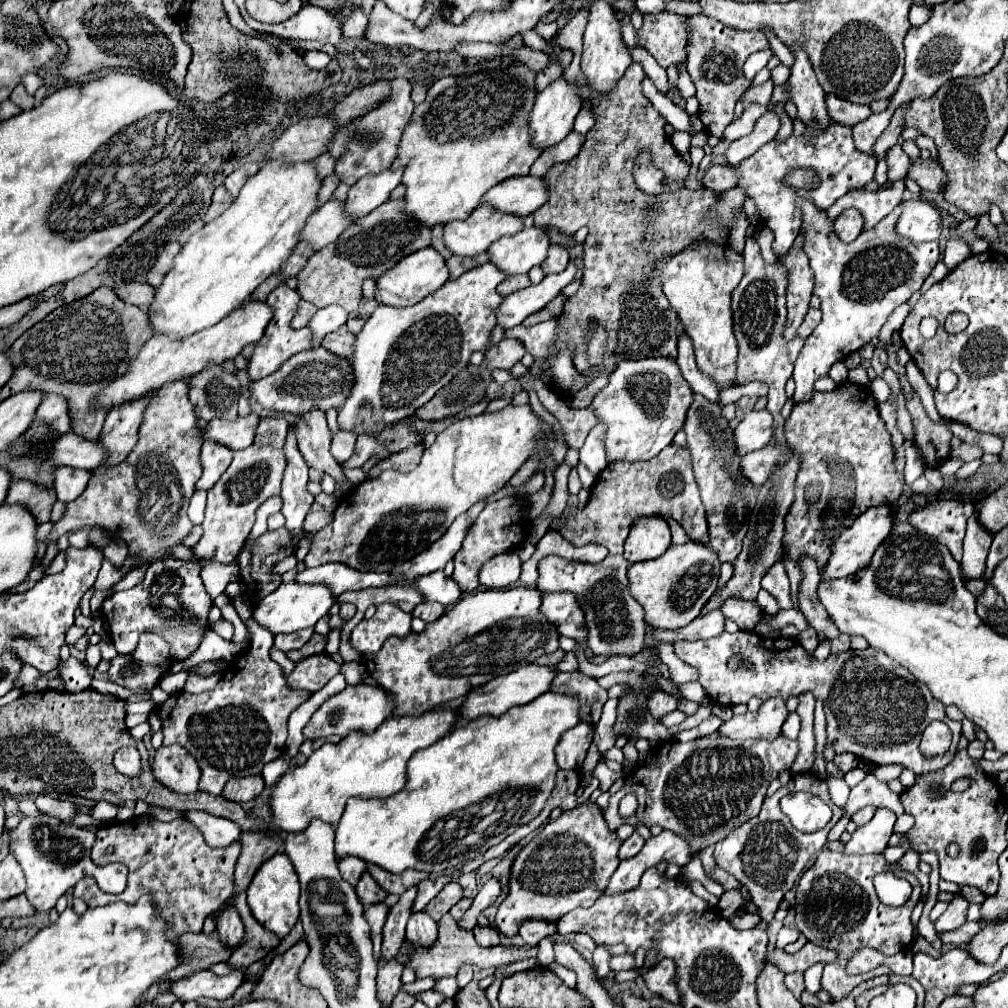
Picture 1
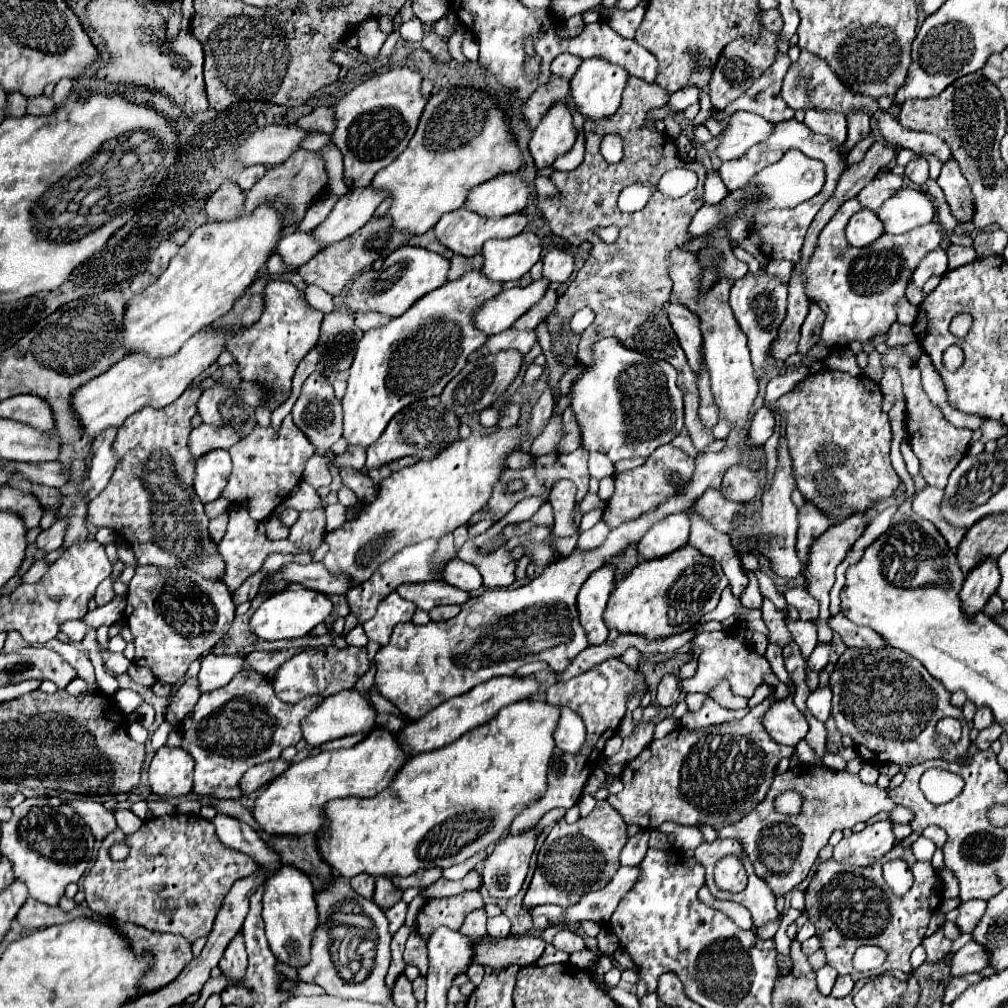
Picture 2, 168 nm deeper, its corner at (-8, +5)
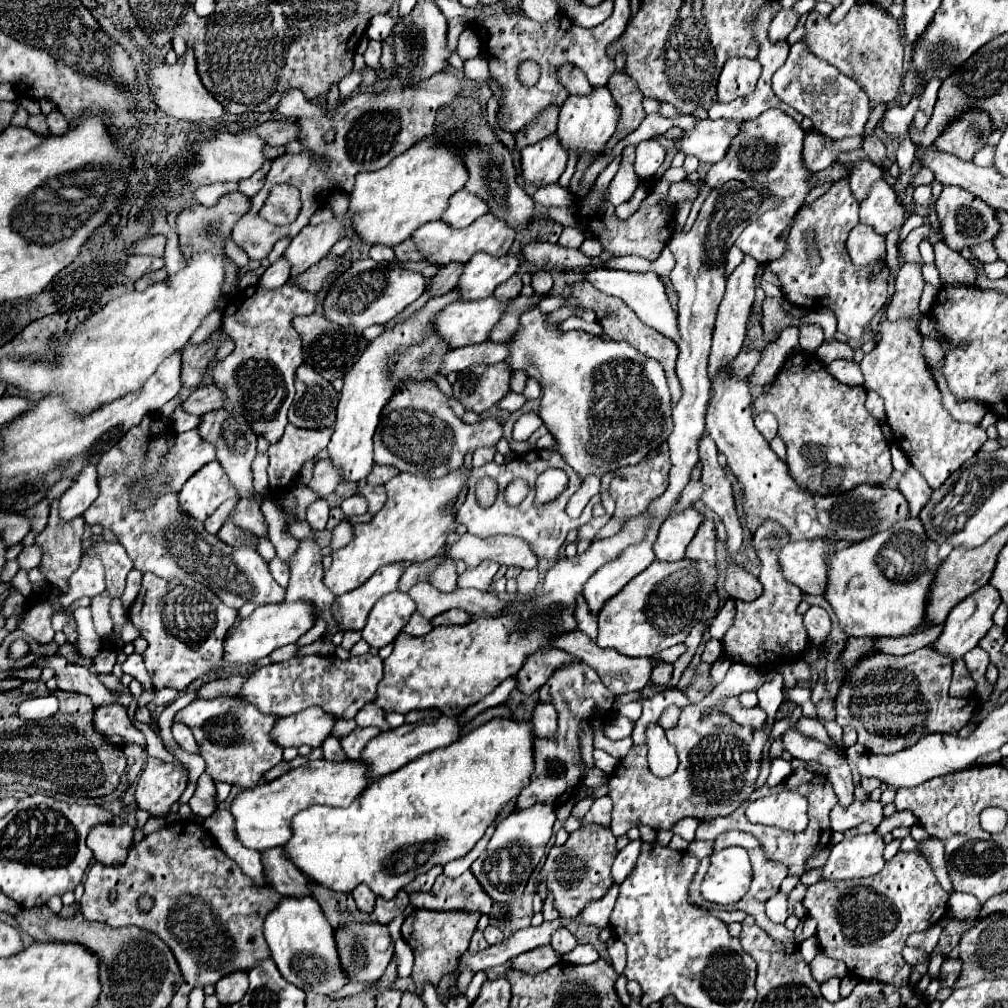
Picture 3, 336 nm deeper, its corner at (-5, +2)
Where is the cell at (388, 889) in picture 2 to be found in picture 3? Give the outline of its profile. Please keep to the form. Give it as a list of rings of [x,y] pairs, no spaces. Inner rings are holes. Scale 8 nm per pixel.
[[[401,890],[397,894],[397,898],[393,898],[389,902],[385,902],[383,898],[377,898],[377,906],[373,910],[373,920],[379,924],[389,924],[393,918],[403,914],[407,904],[409,904],[409,894],[405,890]]]

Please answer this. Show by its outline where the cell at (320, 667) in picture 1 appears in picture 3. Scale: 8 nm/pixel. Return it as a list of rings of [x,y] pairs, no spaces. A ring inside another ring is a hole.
[[[373,654],[351,656],[349,660],[341,660],[337,656],[295,656],[287,662],[271,664],[251,674],[237,696],[257,706],[263,714],[271,714],[275,718],[285,718],[311,706],[319,706],[333,718],[353,718],[365,704],[375,700],[381,678],[383,660]]]

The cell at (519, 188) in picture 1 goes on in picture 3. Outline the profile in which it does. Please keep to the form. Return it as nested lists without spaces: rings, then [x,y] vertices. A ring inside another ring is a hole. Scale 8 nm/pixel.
[[[459,190],[449,198],[449,206],[447,206],[445,214],[441,216],[441,220],[445,220],[445,224],[449,224],[449,226],[465,228],[475,218],[479,218],[481,214],[487,214],[487,212],[489,212],[489,208],[485,206],[485,202],[481,202],[481,198],[477,198],[475,194],[469,194],[467,190]]]

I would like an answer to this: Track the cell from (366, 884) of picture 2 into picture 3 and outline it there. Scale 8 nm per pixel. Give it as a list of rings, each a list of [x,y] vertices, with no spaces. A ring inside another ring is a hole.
[[[357,886],[357,888],[353,890],[353,898],[355,898],[355,904],[357,904],[357,908],[359,908],[361,912],[367,912],[367,914],[373,912],[377,896],[375,896],[367,886]]]

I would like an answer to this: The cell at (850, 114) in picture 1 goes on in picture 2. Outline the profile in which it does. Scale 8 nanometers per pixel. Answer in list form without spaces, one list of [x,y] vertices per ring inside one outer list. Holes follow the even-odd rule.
[[[856,109],[852,111],[846,121],[848,121],[848,139],[846,139],[846,147],[854,147],[860,139],[864,139],[864,135],[870,133],[872,125],[870,125],[872,115],[866,109]]]

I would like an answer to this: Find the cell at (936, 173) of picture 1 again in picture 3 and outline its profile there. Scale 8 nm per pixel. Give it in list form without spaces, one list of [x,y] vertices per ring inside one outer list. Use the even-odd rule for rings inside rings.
[[[945,186],[939,200],[937,200],[937,216],[939,216],[939,222],[941,222],[941,234],[943,234],[943,240],[949,248],[957,250],[957,252],[963,252],[963,250],[969,250],[973,248],[975,244],[981,244],[981,242],[993,242],[995,236],[999,234],[999,228],[1001,224],[997,222],[997,216],[995,216],[995,210],[991,206],[987,206],[981,198],[969,194],[967,190],[959,190],[957,186]]]

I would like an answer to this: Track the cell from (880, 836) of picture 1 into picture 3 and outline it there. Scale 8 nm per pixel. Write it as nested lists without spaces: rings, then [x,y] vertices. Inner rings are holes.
[[[877,832],[841,840],[831,848],[821,880],[853,880],[877,874],[885,866],[883,848],[885,842]]]

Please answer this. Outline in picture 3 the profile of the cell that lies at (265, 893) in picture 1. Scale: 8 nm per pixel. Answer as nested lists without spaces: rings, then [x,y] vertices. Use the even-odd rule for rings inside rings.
[[[283,898],[279,906],[265,918],[265,940],[269,950],[273,950],[271,958],[275,960],[281,976],[305,992],[331,994],[351,982],[341,970],[335,932],[313,898]]]

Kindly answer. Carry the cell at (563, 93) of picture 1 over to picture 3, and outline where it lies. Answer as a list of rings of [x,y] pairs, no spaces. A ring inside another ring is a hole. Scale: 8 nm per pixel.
[[[549,136],[533,146],[527,146],[521,152],[523,162],[523,182],[533,184],[537,188],[557,184],[559,176],[565,172],[567,154],[557,146],[557,136]]]

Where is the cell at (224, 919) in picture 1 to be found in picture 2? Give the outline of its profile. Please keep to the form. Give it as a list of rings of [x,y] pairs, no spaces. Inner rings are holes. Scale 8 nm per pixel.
[[[240,931],[226,947],[224,957],[220,959],[220,969],[228,977],[232,977],[232,981],[238,981],[244,977],[246,965],[248,965],[248,959],[246,959],[246,947],[244,947],[244,933]]]

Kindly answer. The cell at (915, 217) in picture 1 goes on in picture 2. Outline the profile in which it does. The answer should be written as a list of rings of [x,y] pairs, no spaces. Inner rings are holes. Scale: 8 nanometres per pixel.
[[[902,187],[892,199],[888,199],[888,203],[884,203],[884,207],[880,207],[876,215],[884,223],[886,233],[900,235],[936,221],[938,211],[928,193]]]

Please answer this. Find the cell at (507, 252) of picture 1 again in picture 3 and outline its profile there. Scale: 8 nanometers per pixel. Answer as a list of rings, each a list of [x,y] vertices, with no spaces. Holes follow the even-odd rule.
[[[475,254],[459,278],[457,290],[461,290],[459,300],[475,302],[493,294],[493,290],[509,280],[519,268],[519,256],[507,254],[505,258],[493,258],[487,254]]]

